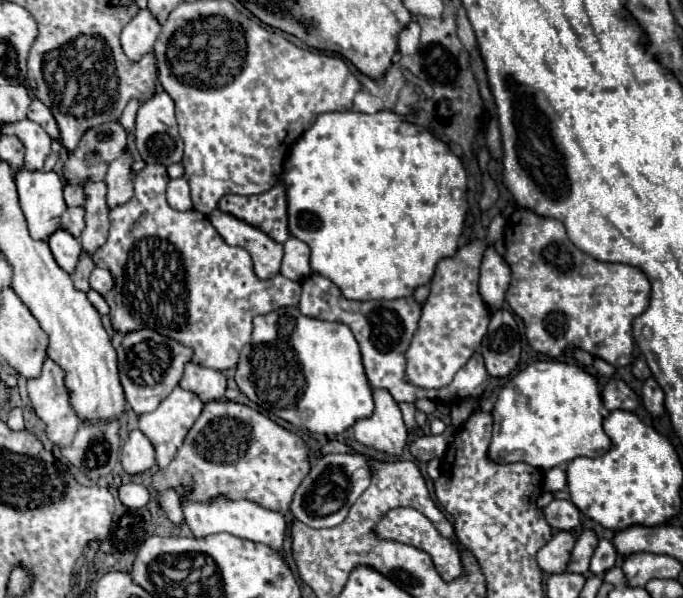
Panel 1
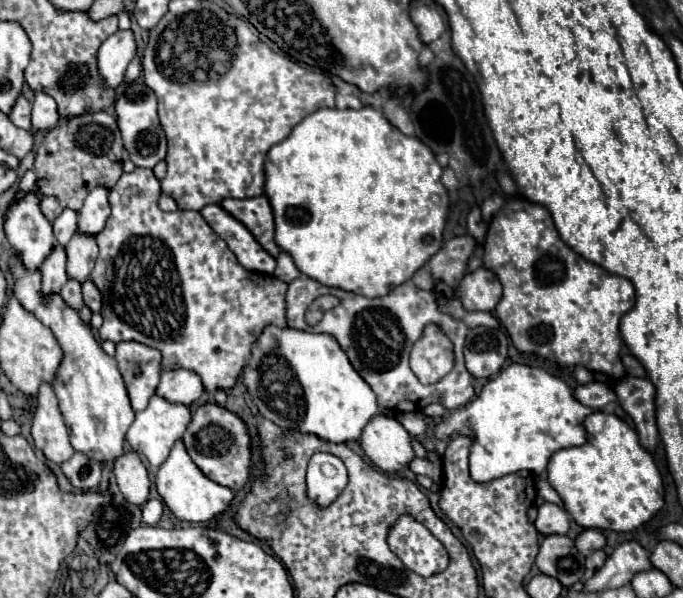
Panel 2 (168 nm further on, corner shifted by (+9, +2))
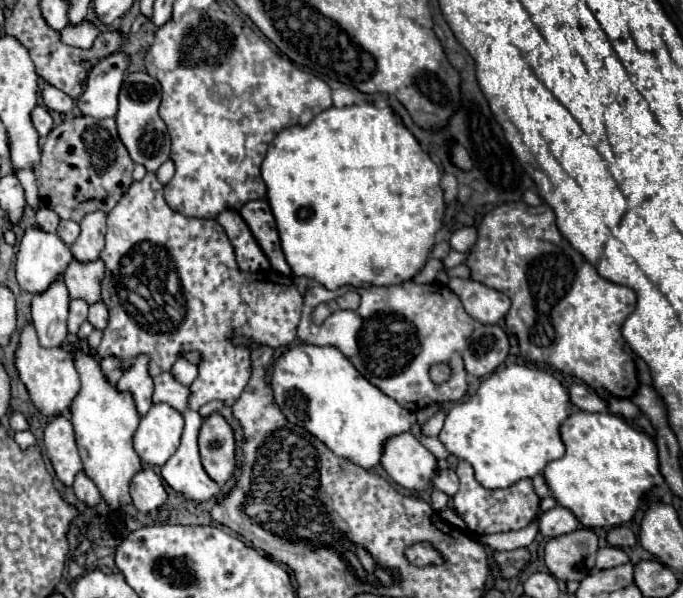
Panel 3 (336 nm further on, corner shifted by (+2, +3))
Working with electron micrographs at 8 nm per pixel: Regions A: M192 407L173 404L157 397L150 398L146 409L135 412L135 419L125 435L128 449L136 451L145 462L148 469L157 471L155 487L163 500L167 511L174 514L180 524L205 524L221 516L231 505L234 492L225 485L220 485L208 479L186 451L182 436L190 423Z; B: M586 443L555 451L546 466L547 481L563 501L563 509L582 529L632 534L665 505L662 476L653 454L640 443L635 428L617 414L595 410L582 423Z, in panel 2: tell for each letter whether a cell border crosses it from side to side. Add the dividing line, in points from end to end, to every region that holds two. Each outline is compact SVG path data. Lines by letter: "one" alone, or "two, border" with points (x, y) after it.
A: two, border (180, 438), (173, 444), (166, 458), (156, 470)
B: one

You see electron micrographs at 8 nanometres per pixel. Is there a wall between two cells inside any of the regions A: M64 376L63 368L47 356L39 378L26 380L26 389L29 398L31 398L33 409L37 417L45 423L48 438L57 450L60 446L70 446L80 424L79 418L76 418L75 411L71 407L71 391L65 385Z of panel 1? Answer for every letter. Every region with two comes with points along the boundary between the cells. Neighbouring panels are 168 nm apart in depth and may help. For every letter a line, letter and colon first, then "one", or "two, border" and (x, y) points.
A: one

